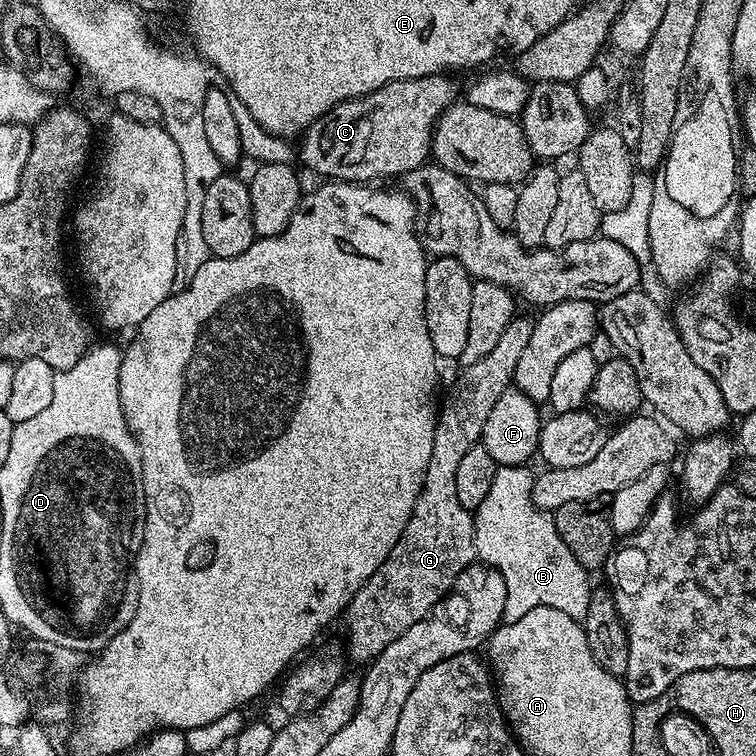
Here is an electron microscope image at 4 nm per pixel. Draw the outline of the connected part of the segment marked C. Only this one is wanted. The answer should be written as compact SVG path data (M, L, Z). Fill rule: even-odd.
M441 74L438 76L423 76L422 78L414 78L413 80L391 80L389 84L387 84L386 86L382 86L378 90L374 90L370 94L366 94L365 96L359 96L358 98L354 98L353 100L347 100L346 102L342 102L338 106L334 106L333 108L330 109L330 111L328 111L326 115L320 117L319 120L314 121L314 123L311 124L311 126L309 126L308 131L303 133L303 135L299 137L299 140L298 140L299 163L300 164L304 163L305 166L308 167L310 171L317 172L318 175L324 176L320 178L327 178L329 181L332 181L332 182L376 182L376 181L386 179L387 176L396 176L396 178L403 178L406 173L414 171L415 168L421 168L422 165L424 165L424 163L426 163L426 161L429 159L430 153L432 151L432 132L436 128L436 123L438 122L438 118L449 108L450 105L457 103L457 100L458 100L458 96L456 96L456 84L452 80L455 80L455 79L453 79L453 77L448 74Z

